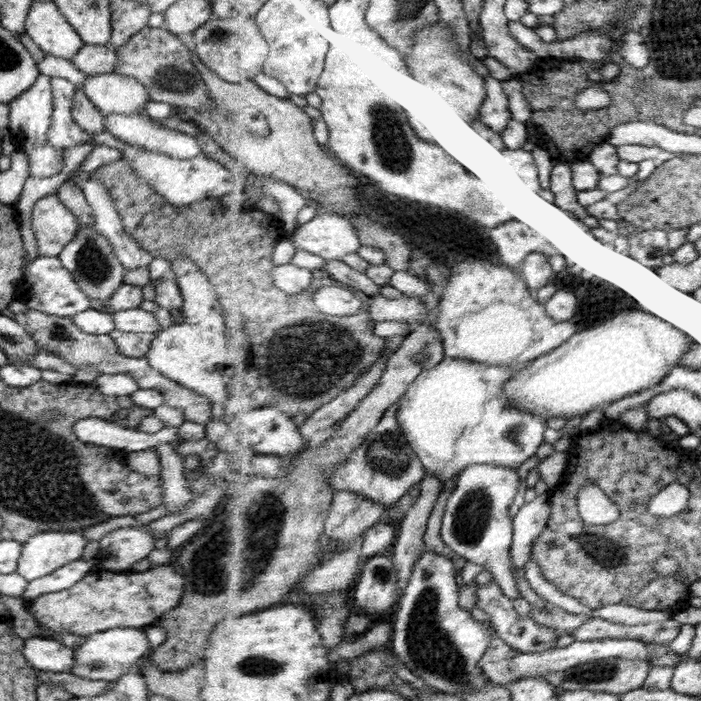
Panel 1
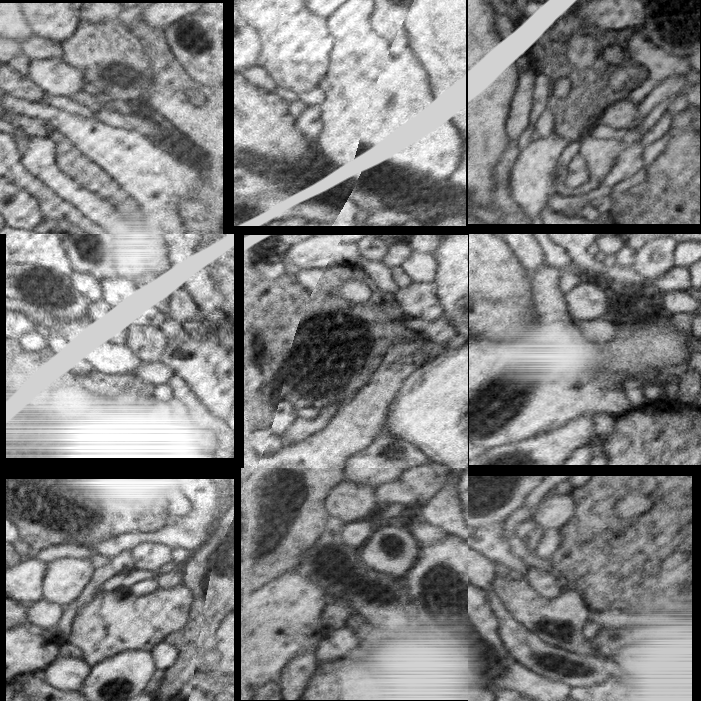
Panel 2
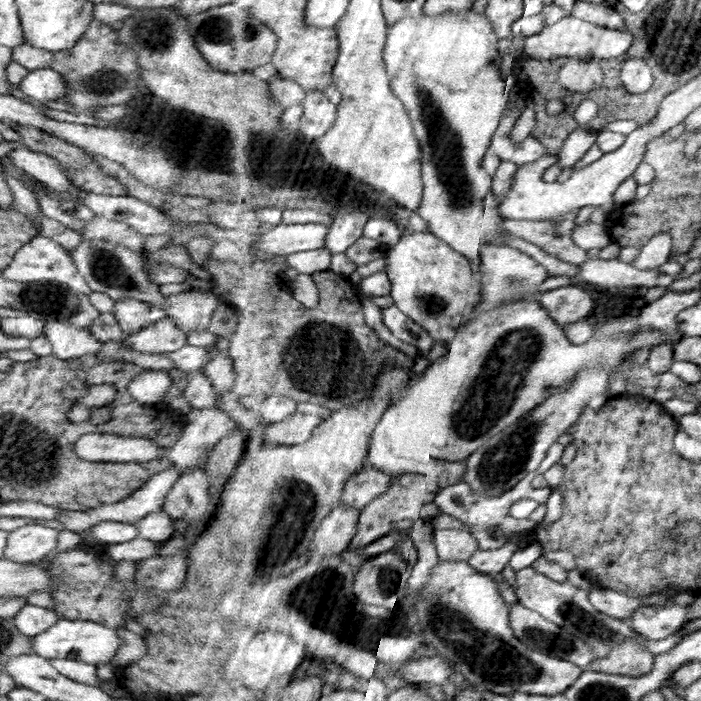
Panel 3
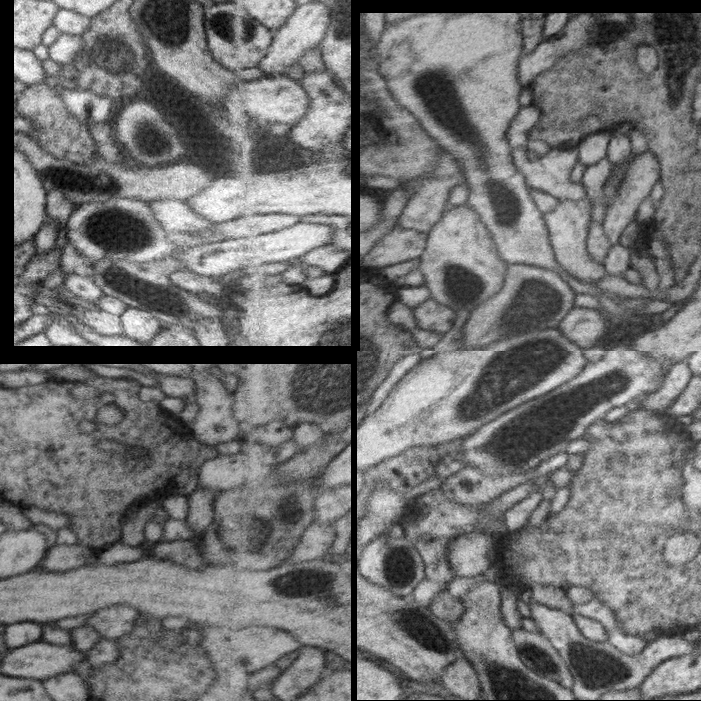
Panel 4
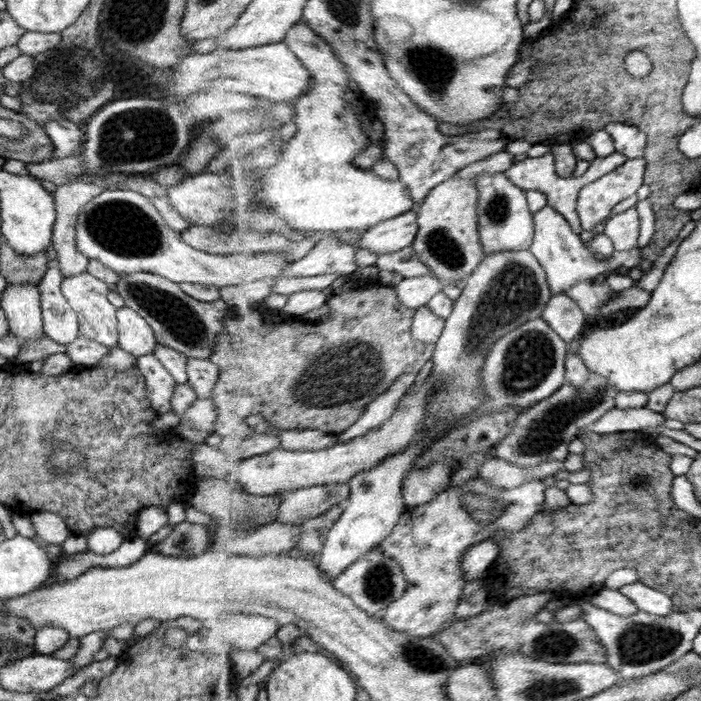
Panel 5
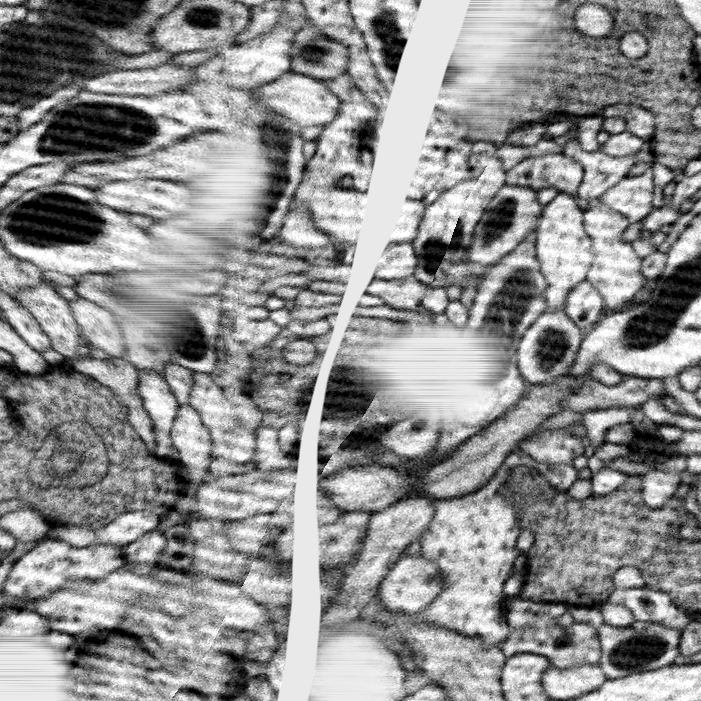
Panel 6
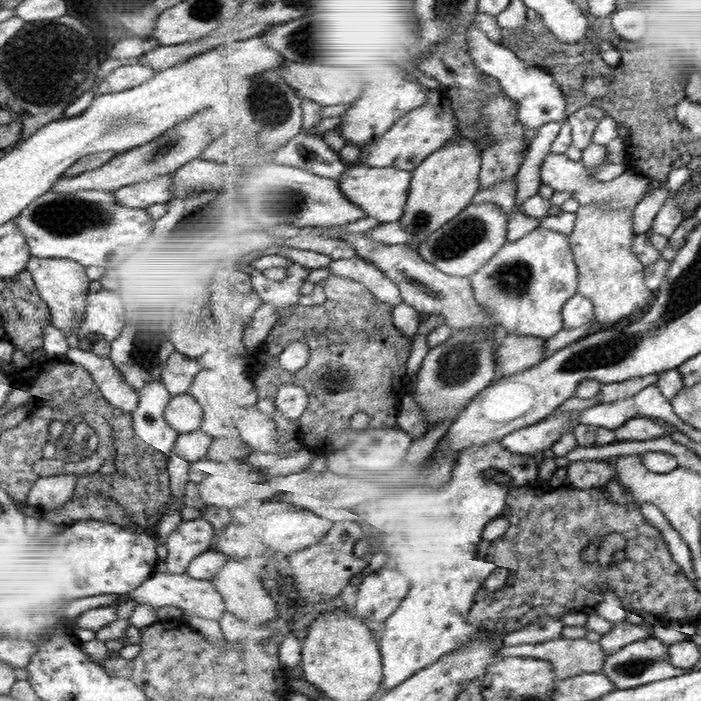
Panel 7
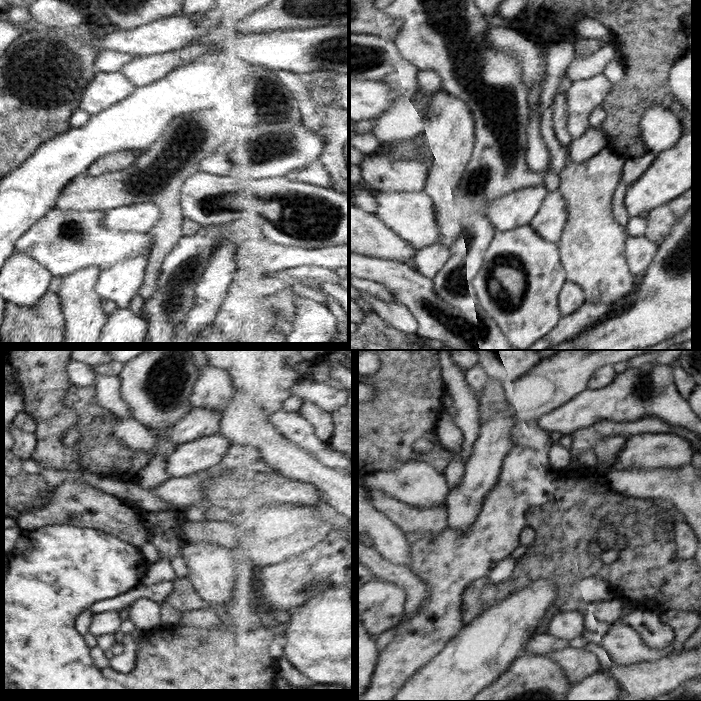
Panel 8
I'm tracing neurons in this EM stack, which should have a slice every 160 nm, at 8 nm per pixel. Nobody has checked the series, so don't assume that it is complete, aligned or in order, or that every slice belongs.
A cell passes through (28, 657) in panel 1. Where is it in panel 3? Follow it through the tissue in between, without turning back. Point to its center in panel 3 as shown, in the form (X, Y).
(30, 621)

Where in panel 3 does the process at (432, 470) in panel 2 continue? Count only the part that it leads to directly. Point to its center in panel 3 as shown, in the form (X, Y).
(412, 497)

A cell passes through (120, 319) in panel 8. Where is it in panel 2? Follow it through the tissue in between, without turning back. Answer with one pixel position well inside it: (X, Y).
(119, 292)

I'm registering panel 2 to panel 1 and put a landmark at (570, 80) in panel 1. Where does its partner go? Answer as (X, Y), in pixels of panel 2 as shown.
(578, 57)

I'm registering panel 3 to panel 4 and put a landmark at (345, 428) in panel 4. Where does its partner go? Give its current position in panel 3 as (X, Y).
(357, 425)

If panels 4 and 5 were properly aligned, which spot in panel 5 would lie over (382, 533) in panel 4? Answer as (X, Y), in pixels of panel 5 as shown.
(365, 544)

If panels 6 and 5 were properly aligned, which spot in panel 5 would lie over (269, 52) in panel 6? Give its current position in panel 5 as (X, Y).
(260, 23)

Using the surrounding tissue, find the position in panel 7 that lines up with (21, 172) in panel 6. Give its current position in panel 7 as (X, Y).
(63, 171)

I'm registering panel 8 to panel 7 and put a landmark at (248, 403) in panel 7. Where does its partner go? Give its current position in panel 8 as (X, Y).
(279, 405)

